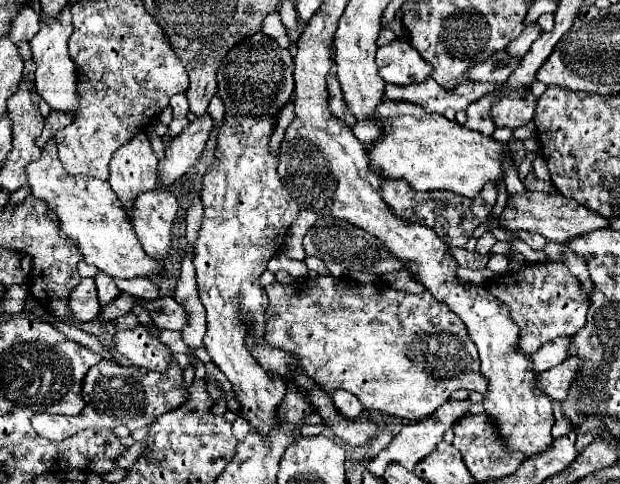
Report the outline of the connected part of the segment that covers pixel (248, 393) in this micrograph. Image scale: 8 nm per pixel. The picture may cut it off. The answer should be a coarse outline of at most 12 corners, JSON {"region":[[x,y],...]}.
{"region":[[257,33],[217,71],[225,123],[195,243],[203,345],[267,435],[265,371],[259,285],[299,207],[269,153],[293,91]]}

